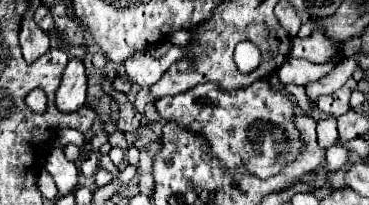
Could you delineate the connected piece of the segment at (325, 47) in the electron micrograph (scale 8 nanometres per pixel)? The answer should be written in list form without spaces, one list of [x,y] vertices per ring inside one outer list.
[[[310,35],[310,37],[294,37],[292,39],[292,57],[300,57],[312,63],[324,63],[326,59],[330,59],[336,51],[340,51],[342,45],[340,43],[328,43],[326,39],[320,39],[320,35]]]

